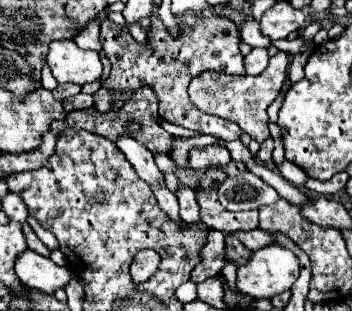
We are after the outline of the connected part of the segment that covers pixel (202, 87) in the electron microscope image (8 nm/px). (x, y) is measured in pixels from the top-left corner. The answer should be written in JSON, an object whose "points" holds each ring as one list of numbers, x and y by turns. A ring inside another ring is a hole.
{"points":[[278,52,276,56,270,58,268,68,258,76,248,76,248,74,232,76,224,72,202,72,194,76,194,80,190,82,188,94,196,108,200,108,206,114,214,114,214,116,236,122,246,134,250,134,258,144,262,144,270,138,270,128,268,128,270,122,268,122,266,108,280,94,280,88,284,86,284,80,286,80,286,70,288,70,288,54]]}

